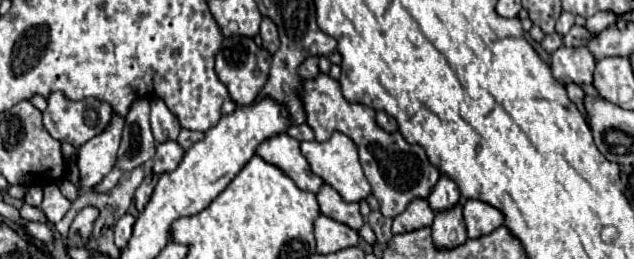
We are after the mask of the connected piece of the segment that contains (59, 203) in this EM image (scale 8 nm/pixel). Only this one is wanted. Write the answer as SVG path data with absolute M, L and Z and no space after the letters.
M45 186L43 188L43 204L41 204L41 210L45 212L45 216L49 218L49 222L51 224L57 224L63 216L65 216L65 212L69 210L69 206L71 206L71 202L59 192L59 188L57 186Z

